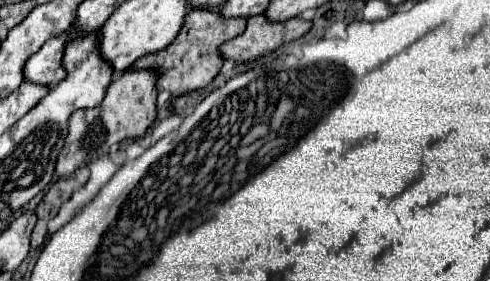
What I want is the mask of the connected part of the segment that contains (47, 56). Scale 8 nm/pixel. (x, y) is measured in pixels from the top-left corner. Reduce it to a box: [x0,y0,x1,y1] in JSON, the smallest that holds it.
[25,33,67,85]

